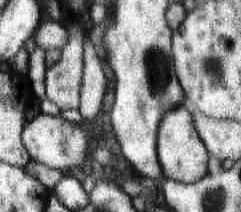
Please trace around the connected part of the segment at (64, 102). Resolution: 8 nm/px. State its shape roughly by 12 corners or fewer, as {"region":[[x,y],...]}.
{"region":[[70,27],[63,60],[46,70],[47,97],[62,111],[79,110],[83,27]]}

